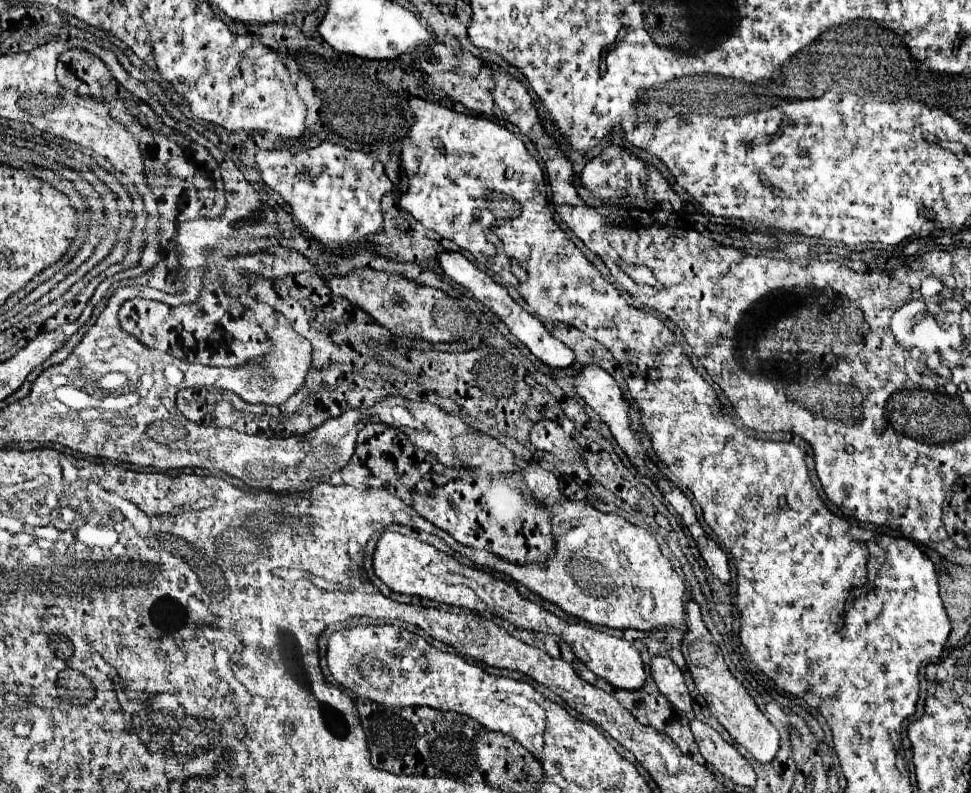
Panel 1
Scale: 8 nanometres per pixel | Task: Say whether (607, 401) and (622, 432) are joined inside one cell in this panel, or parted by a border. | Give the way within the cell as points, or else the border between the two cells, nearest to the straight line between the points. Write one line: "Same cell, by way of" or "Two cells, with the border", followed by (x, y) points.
Same cell, by way of (616, 416)

